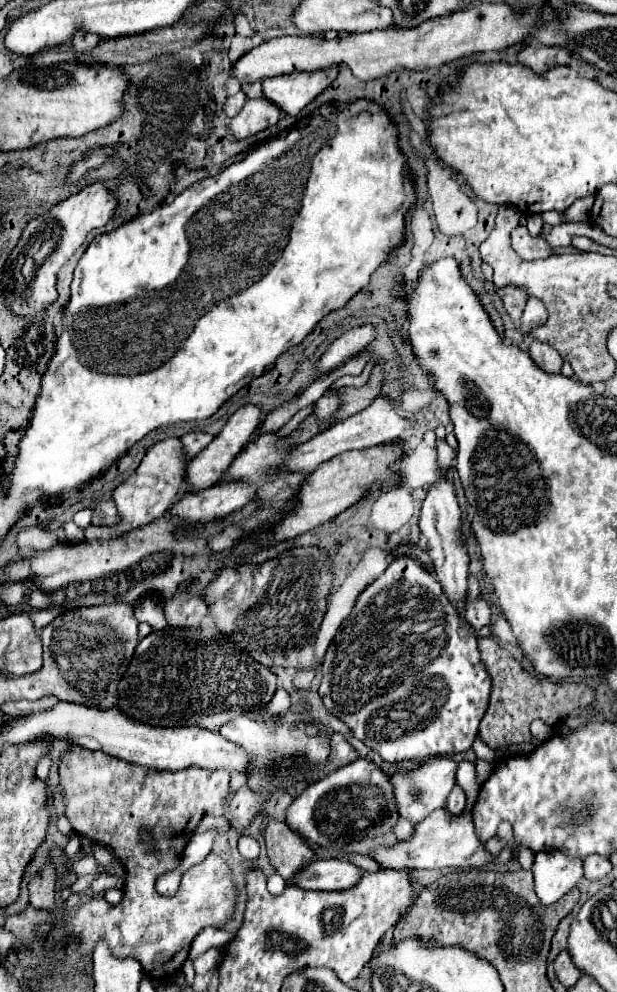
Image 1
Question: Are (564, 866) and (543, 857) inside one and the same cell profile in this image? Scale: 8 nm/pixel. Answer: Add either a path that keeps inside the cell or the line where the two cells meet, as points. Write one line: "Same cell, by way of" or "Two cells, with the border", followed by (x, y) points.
Same cell, by way of (548, 867)

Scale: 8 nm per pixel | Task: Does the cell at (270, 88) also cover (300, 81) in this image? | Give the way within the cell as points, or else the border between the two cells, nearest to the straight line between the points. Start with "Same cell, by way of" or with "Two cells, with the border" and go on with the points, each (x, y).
Same cell, by way of (285, 85)

